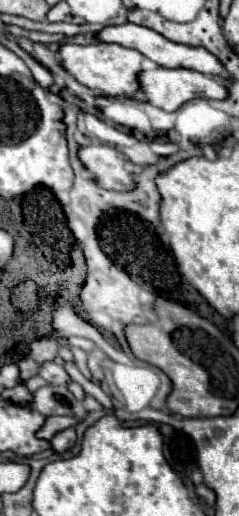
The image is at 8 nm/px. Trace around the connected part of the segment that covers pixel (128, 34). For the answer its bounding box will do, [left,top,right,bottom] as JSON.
[95,23,223,75]

